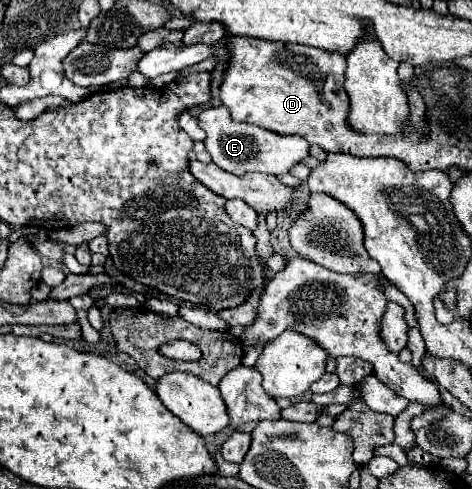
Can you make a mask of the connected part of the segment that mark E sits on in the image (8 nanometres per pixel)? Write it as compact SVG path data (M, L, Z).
M223 106L207 108L199 116L199 126L207 132L205 148L211 154L213 162L231 172L231 174L245 174L245 172L263 172L263 174L285 174L291 166L301 162L309 156L309 142L299 136L281 136L261 126L233 122L229 112Z

